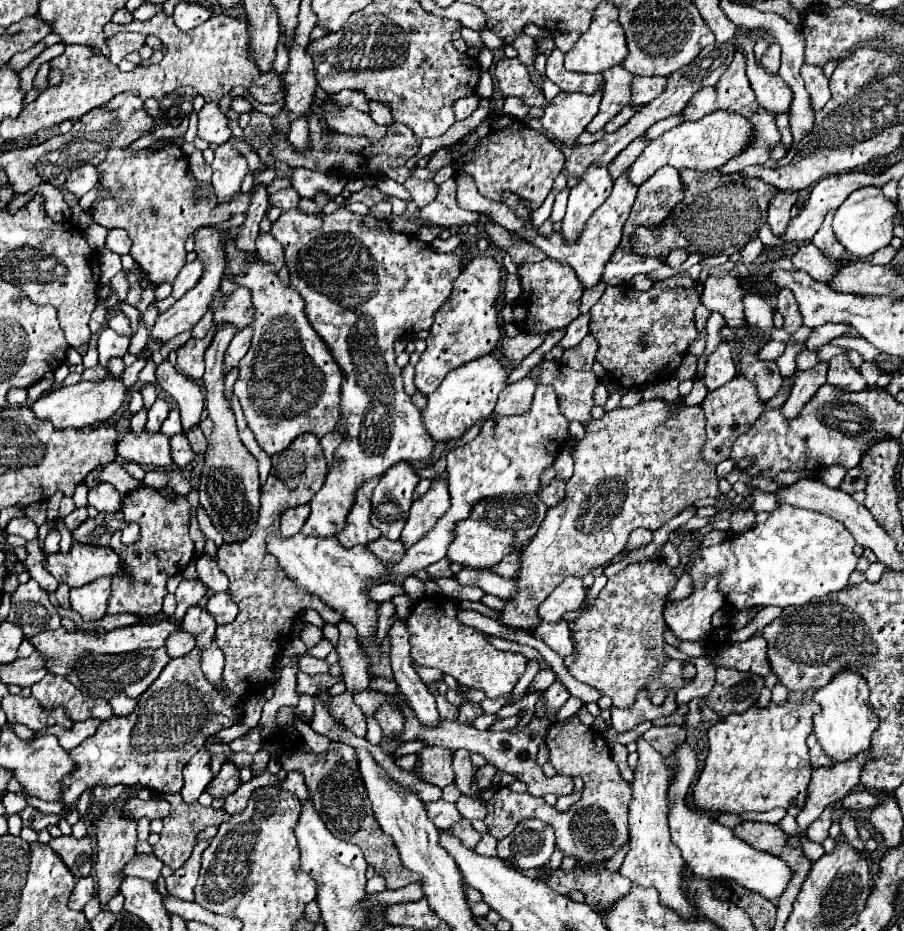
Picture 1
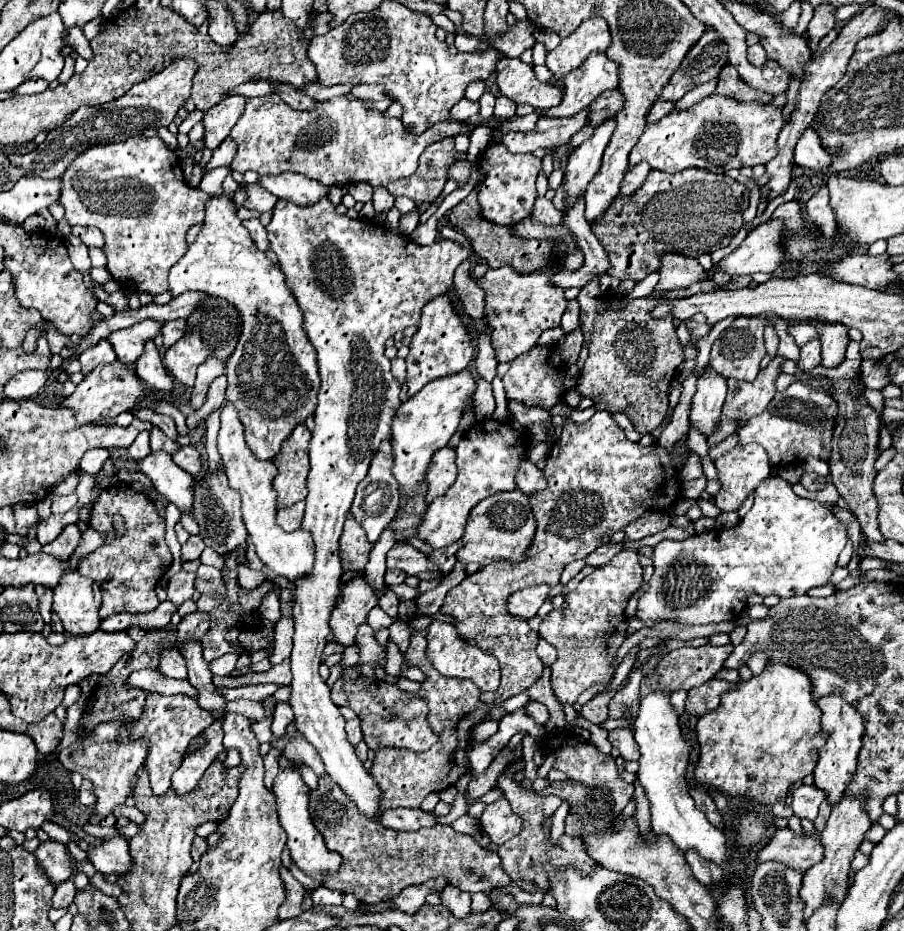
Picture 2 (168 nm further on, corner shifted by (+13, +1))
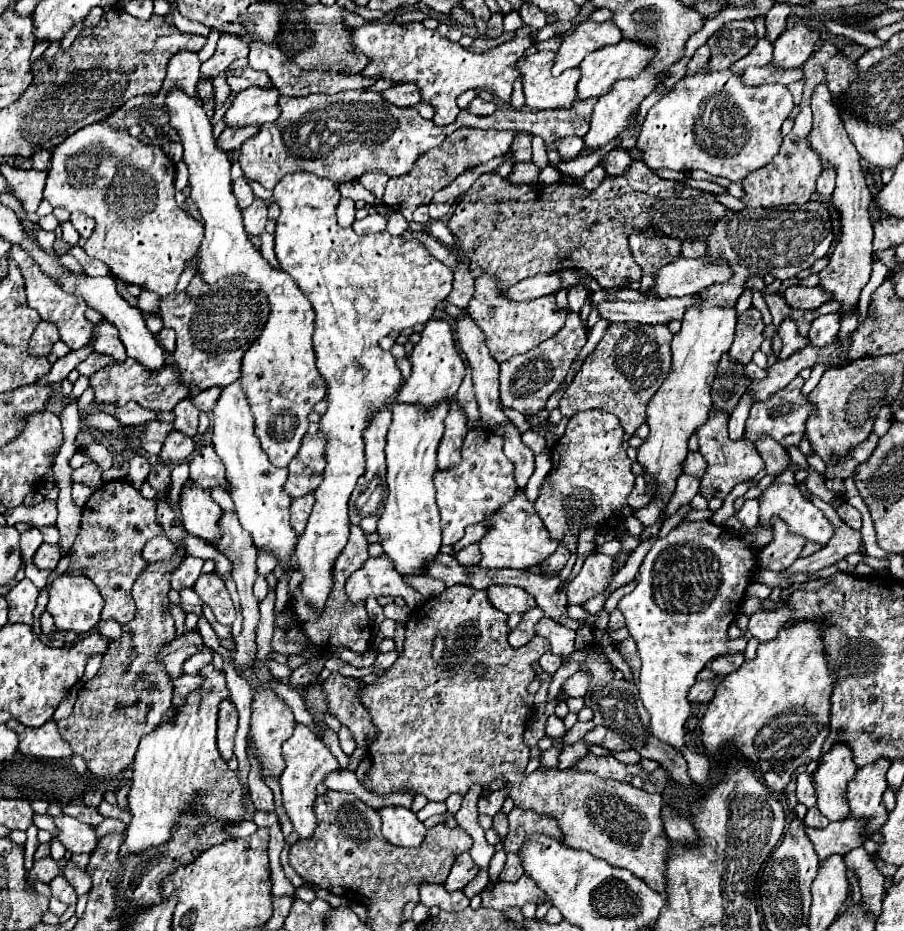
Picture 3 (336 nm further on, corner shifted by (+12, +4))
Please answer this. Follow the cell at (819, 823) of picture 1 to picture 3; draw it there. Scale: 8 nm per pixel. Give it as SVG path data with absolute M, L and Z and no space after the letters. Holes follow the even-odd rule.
M800 773L798 775L798 787L796 787L796 797L800 803L804 803L808 809L816 805L816 791L814 791L814 781L812 775L808 773Z

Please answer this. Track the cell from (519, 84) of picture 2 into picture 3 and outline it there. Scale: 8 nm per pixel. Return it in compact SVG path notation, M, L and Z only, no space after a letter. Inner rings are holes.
M538 51L536 55L522 57L518 61L526 107L532 111L568 109L576 101L576 83L580 79L580 69L568 69L560 77L554 77L550 73L554 59L554 51Z

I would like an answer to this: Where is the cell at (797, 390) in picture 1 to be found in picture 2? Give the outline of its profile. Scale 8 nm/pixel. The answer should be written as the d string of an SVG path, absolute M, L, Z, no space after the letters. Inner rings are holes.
M813 340L801 348L801 360L797 364L799 372L811 372L821 362L821 344L819 340Z

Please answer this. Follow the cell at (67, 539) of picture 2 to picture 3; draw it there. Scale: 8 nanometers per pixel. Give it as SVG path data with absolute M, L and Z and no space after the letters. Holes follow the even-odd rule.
M42 543L36 551L36 555L32 557L32 563L38 567L38 569L48 569L48 571L54 571L56 565L60 561L60 549L58 545L46 545Z

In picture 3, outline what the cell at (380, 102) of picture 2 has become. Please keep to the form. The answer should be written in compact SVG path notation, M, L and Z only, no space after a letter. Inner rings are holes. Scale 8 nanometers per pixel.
M402 83L402 85L390 87L390 89L382 91L382 97L388 103L394 103L398 107L412 107L412 105L416 105L416 103L422 101L422 93L412 83Z

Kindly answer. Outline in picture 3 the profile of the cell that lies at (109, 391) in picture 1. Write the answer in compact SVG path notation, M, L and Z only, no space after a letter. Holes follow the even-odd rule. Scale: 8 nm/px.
M130 357L124 363L114 361L110 367L104 367L102 371L94 373L90 377L90 385L96 391L96 399L94 399L96 403L126 405L128 401L136 401L138 405L142 405L144 409L150 409L150 411L170 411L176 407L176 403L190 397L190 387L182 383L180 373L174 367L164 365L158 371L150 371Z

